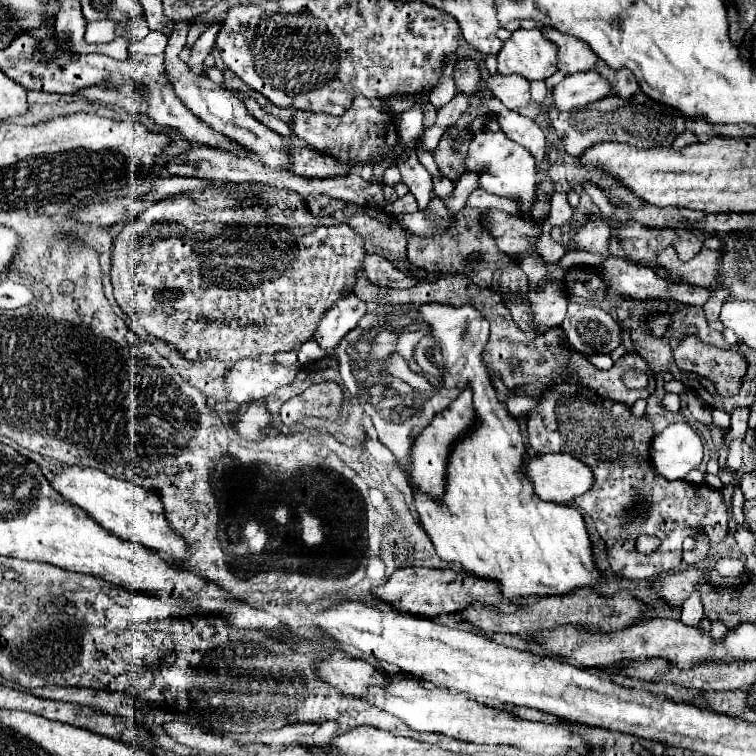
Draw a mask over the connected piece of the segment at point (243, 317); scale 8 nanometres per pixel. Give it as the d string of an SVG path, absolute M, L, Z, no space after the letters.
M188 198L164 200L126 222L112 244L112 284L116 302L148 334L164 340L190 362L258 360L262 356L296 350L314 336L322 314L354 288L354 274L358 268L364 270L372 284L386 288L412 288L416 284L416 278L396 270L386 258L366 254L362 236L334 218L316 218L310 214L310 226L286 228L286 234L278 230L274 246L254 248L254 214L248 206L220 210L220 224L200 224L200 212L200 206Z

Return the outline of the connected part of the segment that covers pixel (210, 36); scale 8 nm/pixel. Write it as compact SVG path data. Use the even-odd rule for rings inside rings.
M219 20L216 24L210 26L196 41L190 60L187 62L190 68L199 66L203 63L215 43L221 24L222 20Z

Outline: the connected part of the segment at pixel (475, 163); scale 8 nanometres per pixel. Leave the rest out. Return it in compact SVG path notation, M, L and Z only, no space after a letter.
M476 116L470 124L470 132L474 134L474 140L472 140L466 164L468 164L468 170L482 170L480 188L484 188L492 194L498 194L498 196L516 198L520 202L524 214L530 216L532 202L536 198L536 186L538 186L538 182L534 178L536 162L530 156L530 152L526 148L522 148L520 144L512 142L510 138L506 138L506 134L500 130L498 122L492 120L490 116Z

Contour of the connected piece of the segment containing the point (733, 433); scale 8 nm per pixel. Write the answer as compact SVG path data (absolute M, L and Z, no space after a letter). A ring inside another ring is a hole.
M734 406L732 408L732 414L730 414L732 424L726 432L726 442L728 444L736 438L744 438L746 428L748 428L748 416L750 416L750 408L746 408L746 406Z

